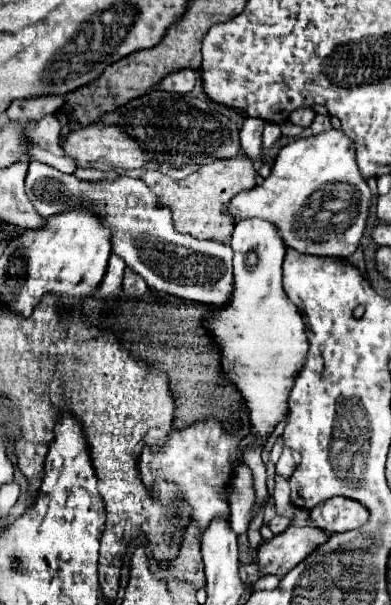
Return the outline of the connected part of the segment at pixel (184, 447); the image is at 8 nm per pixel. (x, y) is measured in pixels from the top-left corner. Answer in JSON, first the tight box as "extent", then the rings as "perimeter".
{"extent":[141,419,239,531],"perimeter":[[[207,419],[181,431],[173,429],[169,441],[157,453],[149,449],[143,451],[141,475],[147,487],[153,485],[155,477],[173,479],[179,485],[185,501],[193,507],[193,523],[201,525],[201,531],[205,531],[205,525],[211,523],[213,517],[227,515],[229,511],[229,503],[223,499],[223,489],[231,479],[231,455],[235,453],[237,445],[239,439],[227,435],[217,419]]]}

